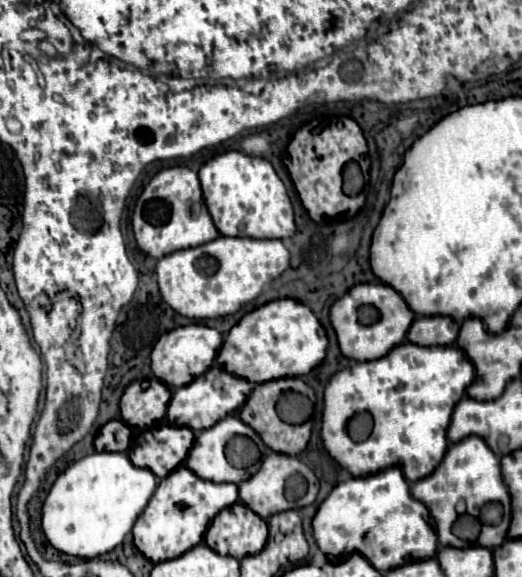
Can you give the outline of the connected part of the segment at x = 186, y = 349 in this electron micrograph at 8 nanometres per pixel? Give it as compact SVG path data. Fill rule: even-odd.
M190 324L182 328L174 328L160 336L152 350L152 372L156 378L166 382L170 388L182 388L190 384L194 378L202 376L212 364L222 346L222 334L204 324Z

